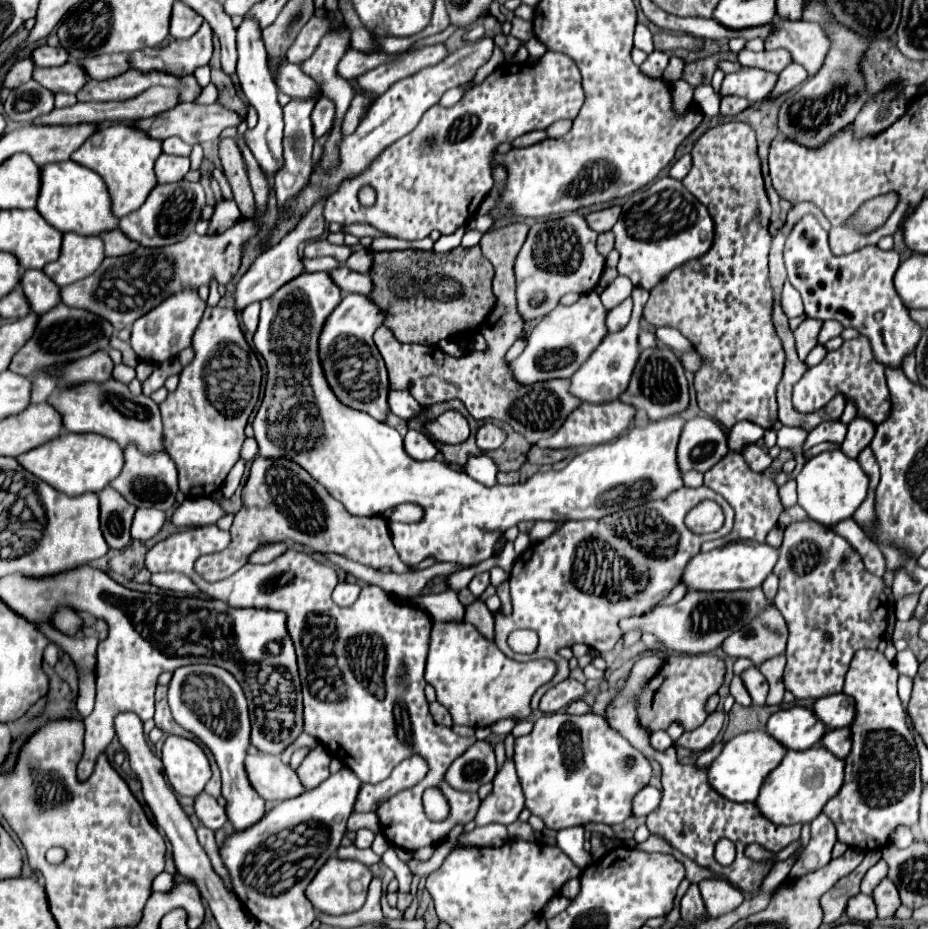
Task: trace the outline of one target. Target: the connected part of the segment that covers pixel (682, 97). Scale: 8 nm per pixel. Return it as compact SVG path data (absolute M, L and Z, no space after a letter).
M678 80L672 86L672 94L674 94L672 110L676 110L678 114L684 114L686 106L692 102L692 86L688 82L684 82L684 80Z

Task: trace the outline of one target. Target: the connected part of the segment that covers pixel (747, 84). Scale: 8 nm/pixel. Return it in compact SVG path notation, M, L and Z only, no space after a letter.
M742 68L736 74L726 74L720 86L720 96L744 96L756 102L774 88L776 78L778 76L772 76L772 72L760 72L758 68Z

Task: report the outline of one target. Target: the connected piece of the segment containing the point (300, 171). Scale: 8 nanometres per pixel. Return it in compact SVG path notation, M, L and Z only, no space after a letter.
M317 96L312 98L292 98L284 106L284 166L276 174L276 196L278 196L278 210L284 208L286 200L296 196L306 184L308 176L312 174L312 146L314 146L314 134L312 134L312 120L310 114L314 110Z

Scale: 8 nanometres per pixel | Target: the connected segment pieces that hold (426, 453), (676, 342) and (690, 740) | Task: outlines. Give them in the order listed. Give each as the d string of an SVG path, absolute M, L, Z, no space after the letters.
M408 430L404 444L406 444L408 456L412 456L414 460L432 460L438 452L432 438L424 432L418 432L418 430Z
M656 328L656 338L666 344L668 348L672 348L676 354L688 352L692 348L690 340L684 338L676 328Z
M714 712L706 718L706 722L700 728L692 732L684 732L680 740L676 740L676 746L688 750L706 750L722 730L722 724L724 724L724 712Z

